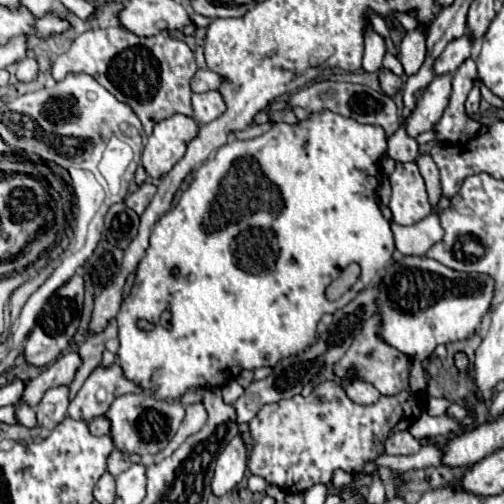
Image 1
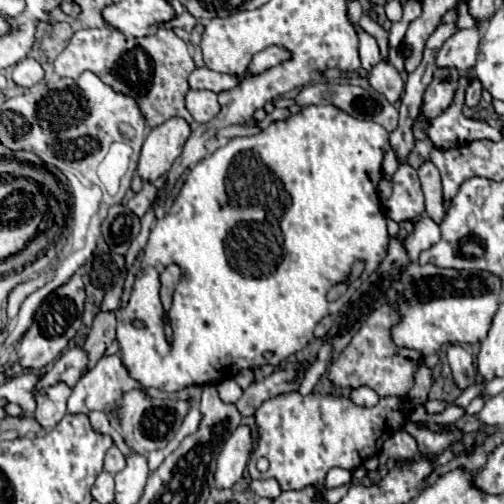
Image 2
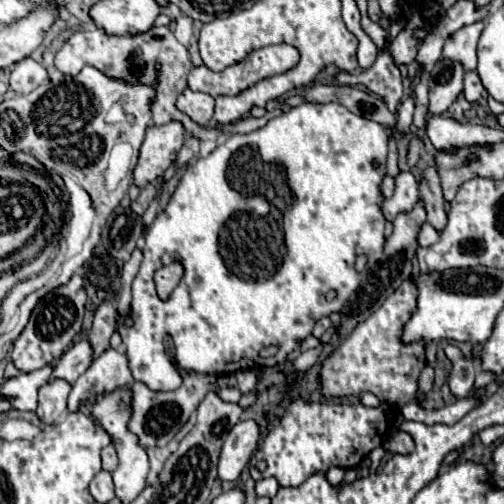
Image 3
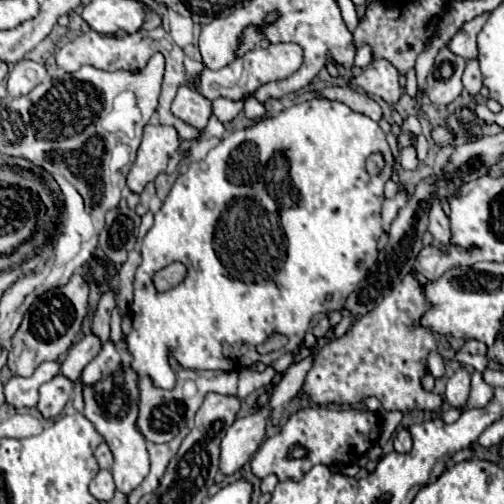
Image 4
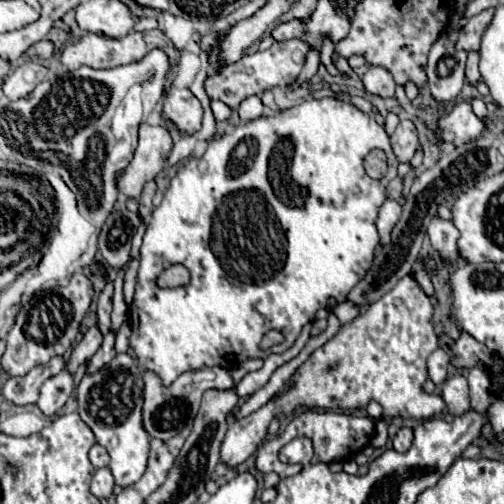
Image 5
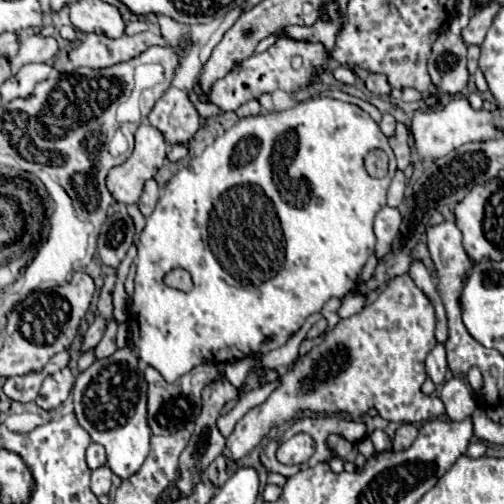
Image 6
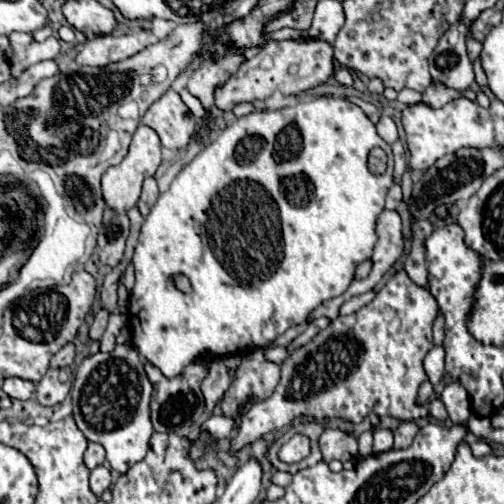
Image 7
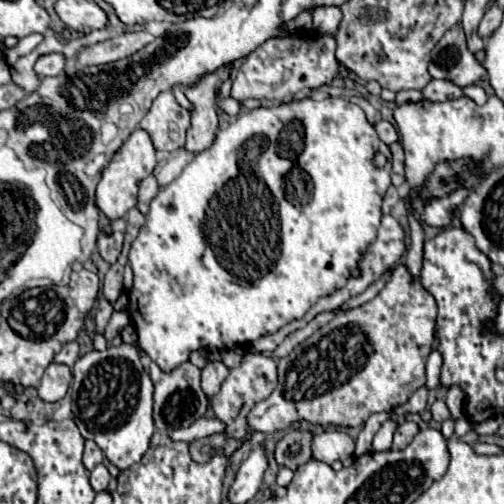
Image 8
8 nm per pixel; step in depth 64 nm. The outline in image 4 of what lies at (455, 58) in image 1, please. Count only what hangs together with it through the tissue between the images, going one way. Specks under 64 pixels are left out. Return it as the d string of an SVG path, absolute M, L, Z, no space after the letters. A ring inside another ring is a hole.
M482 14L470 22L466 22L450 40L448 40L448 48L450 52L454 52L456 56L462 56L466 60L474 60L478 56L476 50L476 36L484 26L484 20L488 18L488 14Z

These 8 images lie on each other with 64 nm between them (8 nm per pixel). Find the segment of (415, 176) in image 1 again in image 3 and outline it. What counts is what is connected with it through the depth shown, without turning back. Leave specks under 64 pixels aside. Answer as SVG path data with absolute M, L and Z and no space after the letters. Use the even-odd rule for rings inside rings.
M404 170L396 176L396 188L394 196L384 200L382 212L386 220L394 220L400 212L410 212L416 204L420 202L420 192L418 192L418 182L412 172Z

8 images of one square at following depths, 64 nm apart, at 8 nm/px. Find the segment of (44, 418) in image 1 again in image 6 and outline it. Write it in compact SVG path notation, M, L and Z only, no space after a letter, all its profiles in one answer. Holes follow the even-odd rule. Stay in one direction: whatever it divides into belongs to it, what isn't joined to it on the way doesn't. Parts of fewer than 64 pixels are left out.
M64 368L64 370L60 370L60 372L56 372L44 380L40 394L36 398L36 404L42 410L50 412L50 410L58 408L68 398L72 386L74 386L74 376L72 376L70 368Z

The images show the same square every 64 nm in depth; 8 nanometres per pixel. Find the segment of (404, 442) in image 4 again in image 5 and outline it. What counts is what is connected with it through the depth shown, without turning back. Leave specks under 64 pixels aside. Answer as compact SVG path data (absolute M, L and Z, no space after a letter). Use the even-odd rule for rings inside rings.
M400 428L394 438L394 450L406 452L412 446L412 428Z

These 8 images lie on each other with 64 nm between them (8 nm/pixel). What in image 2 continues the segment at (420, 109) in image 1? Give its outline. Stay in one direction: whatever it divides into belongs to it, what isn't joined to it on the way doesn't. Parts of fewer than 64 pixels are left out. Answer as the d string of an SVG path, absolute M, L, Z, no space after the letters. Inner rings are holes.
M436 68L434 70L434 80L424 92L424 102L422 102L422 116L430 122L436 116L440 116L452 102L454 92L456 92L456 82L460 74L454 68Z

